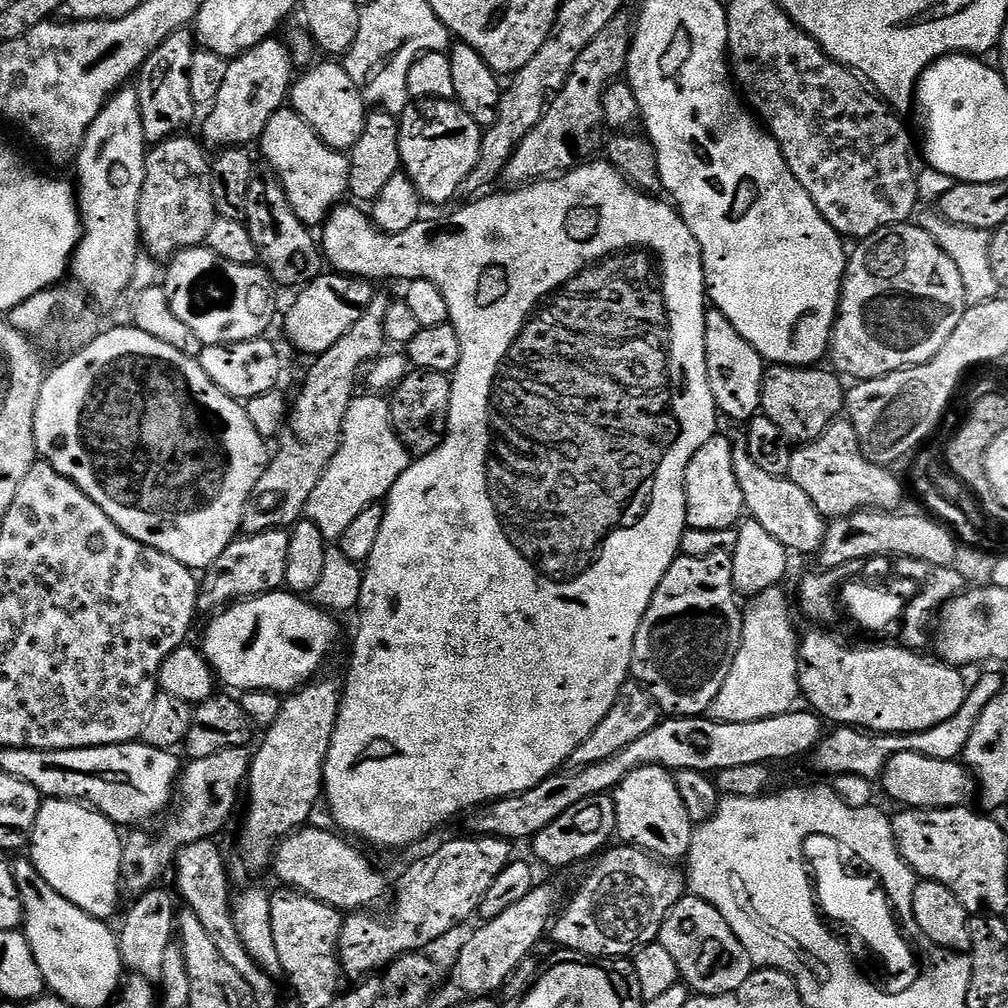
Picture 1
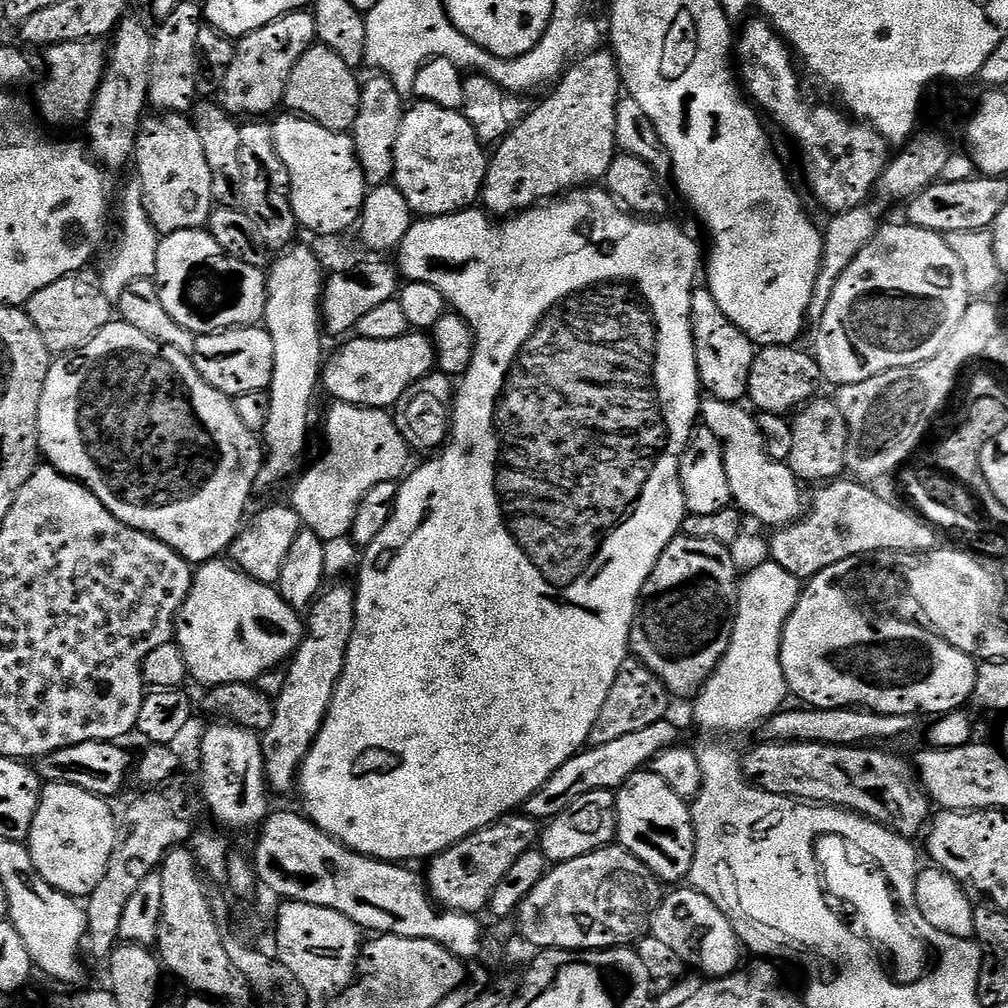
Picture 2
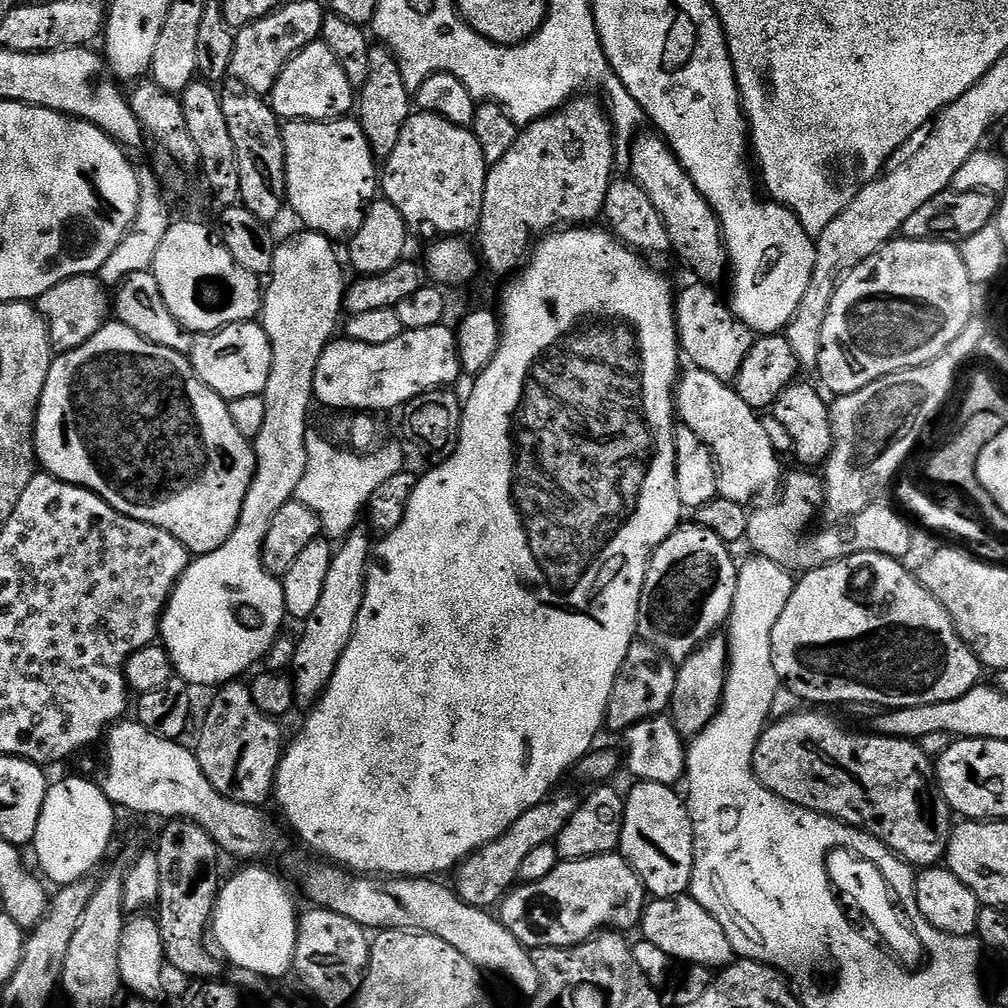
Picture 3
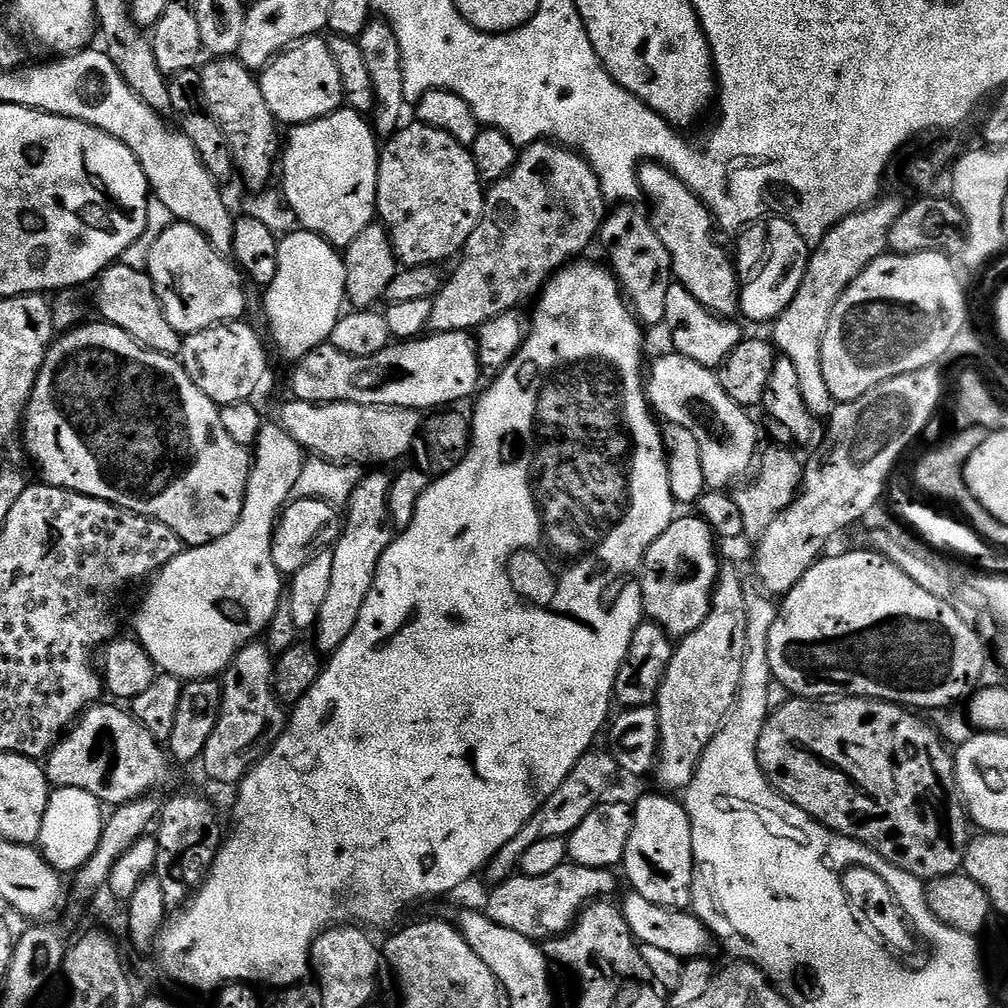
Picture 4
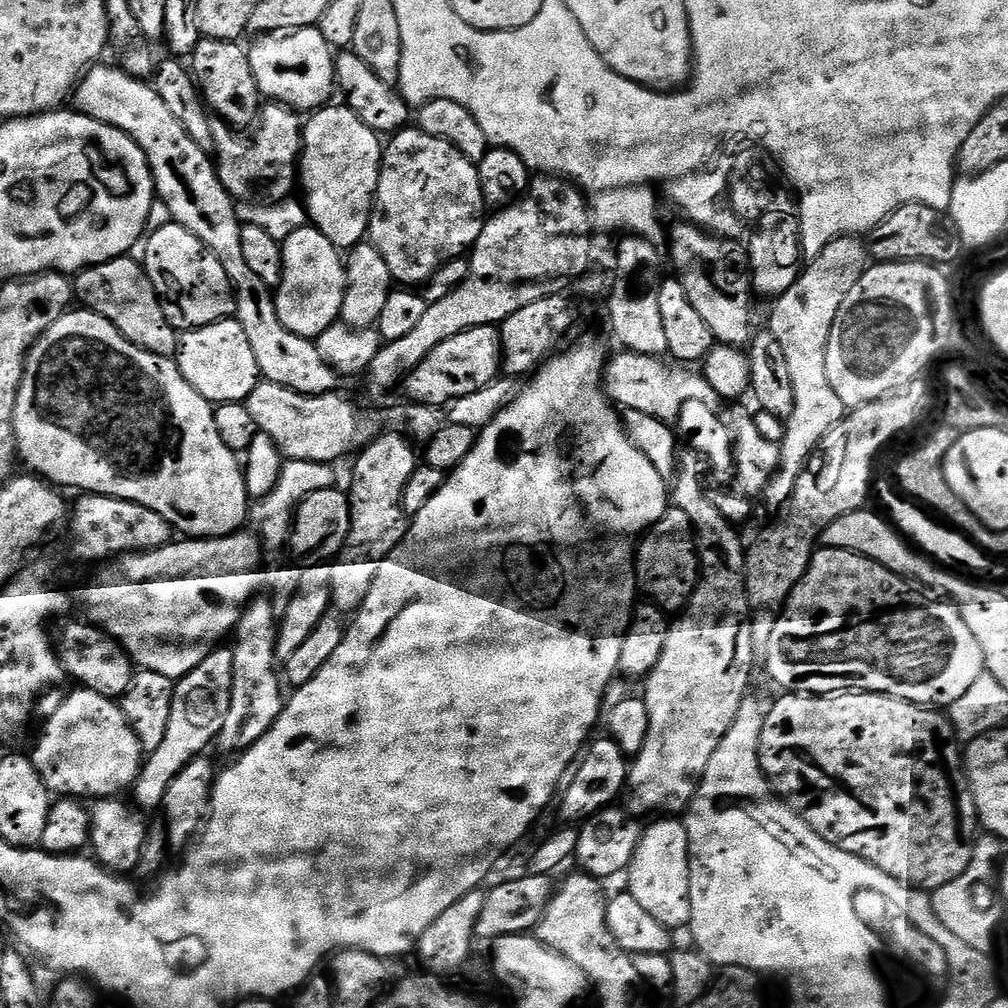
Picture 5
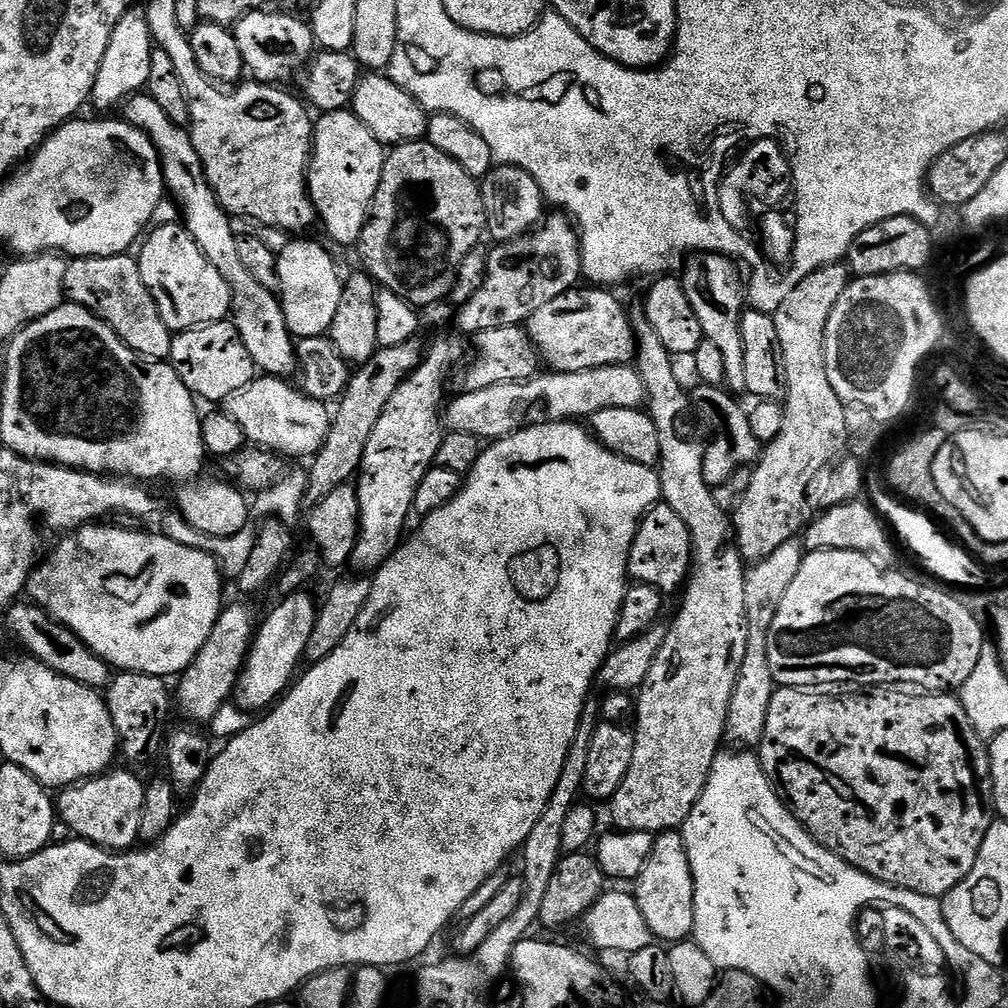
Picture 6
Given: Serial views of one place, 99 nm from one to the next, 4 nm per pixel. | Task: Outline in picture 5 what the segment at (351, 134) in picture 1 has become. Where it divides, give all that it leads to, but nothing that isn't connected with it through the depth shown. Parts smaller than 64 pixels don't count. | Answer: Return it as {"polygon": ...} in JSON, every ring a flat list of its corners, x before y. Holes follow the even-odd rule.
{"polygon":[[319,27,297,28,295,32,285,32,280,35,264,34,250,44,248,57,250,58,250,70,254,74,254,82,258,86,261,97,269,101,282,104,300,114,311,114,317,108,325,107,328,100,334,96,336,88,336,62,334,49,328,45,326,38,322,38]]}

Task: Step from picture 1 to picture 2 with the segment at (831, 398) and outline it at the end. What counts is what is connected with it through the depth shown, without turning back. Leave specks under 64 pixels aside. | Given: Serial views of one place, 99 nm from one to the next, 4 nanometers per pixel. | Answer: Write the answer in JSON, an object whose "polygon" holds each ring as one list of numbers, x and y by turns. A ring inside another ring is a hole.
{"polygon":[[769,344,761,347,750,370,747,399,757,413,769,412,775,416,787,417,817,399,816,392,822,385,820,367,811,351,803,352,800,346]]}

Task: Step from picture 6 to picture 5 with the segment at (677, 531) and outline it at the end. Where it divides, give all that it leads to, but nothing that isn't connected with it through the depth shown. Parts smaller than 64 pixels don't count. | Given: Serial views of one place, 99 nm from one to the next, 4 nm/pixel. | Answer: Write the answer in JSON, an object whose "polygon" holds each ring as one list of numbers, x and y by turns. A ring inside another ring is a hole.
{"polygon":[[675,506,668,511,654,527,648,529,635,549,636,578,638,588,649,601,665,610,683,609,700,581,700,557,696,550,695,539,690,535,692,523,682,510]]}

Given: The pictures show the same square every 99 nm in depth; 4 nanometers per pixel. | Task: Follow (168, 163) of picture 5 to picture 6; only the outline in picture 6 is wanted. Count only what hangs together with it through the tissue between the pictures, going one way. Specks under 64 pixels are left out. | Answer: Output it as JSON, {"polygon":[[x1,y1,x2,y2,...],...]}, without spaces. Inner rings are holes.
{"polygon":[[137,94,127,101,122,108,123,119,142,130,152,139,152,145,160,156,160,165,164,167,164,182,171,199,176,202,182,213,183,227,187,228,202,254,212,263,214,270,226,278,232,291,231,323,236,325,238,334,256,364,257,369,266,376,288,378,297,371,296,344,286,326,284,313,280,311,280,298,276,292,266,290,246,270,242,257,238,255,238,238,231,230,229,213,218,202,214,190,208,184,198,150,194,150,189,129,175,124,146,94]]}

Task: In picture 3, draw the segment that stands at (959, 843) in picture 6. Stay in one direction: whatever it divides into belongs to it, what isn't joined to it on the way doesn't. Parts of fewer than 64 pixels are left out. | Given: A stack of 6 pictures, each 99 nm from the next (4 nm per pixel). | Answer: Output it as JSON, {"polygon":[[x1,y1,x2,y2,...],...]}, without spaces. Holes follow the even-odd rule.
{"polygon":[[824,710,796,712,780,721,769,723,764,729,756,749,752,752,752,771,766,790,799,808,840,820,852,828,881,840,894,855,907,864,923,870,939,865,945,859,948,839,952,836,954,813,936,782,933,757,923,752,914,740,899,740,882,736,875,731,855,732,839,724]]}

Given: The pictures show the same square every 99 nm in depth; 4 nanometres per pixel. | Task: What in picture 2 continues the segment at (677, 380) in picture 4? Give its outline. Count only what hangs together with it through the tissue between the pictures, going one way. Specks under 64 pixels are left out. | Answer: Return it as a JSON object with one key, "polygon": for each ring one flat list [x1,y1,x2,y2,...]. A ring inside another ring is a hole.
{"polygon":[[705,399,702,404,703,427,709,428,724,446,726,478,730,478,732,504,745,517,753,516,758,523,769,524,769,529,787,528,789,524,795,524,801,519,806,512,805,497,804,500,800,497,801,481,796,479,787,463,771,456,756,416,744,407,743,403,731,404]]}

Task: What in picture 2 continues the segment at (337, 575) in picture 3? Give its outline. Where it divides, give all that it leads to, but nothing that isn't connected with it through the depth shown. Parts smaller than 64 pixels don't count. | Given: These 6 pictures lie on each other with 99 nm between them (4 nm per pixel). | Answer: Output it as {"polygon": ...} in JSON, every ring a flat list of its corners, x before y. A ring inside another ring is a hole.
{"polygon":[[336,582,331,588,331,586,325,587,321,591,318,599,311,605,310,611,307,613,309,616,306,616,306,635,304,637,303,643,300,644,300,649,292,656,290,663,286,668,286,687,282,690,282,694,278,697,275,697,274,703,276,709,274,710,274,723,271,724,270,730,266,730,262,734,262,739,264,741,264,761,266,762,266,774,268,775,268,787,273,793,276,792,288,792,297,787,298,777,300,775,300,768,304,764,304,759,306,754,310,754,310,750,314,746,314,742,318,738,318,734,322,730,324,725,324,719,328,717,328,711,332,706,332,699,336,693,336,687,338,682,342,678,344,673,344,667,346,666,346,654,348,653,348,647,350,646,350,638,354,634,354,626,356,625,356,590,351,583,349,584,340,584,344,582]]}

